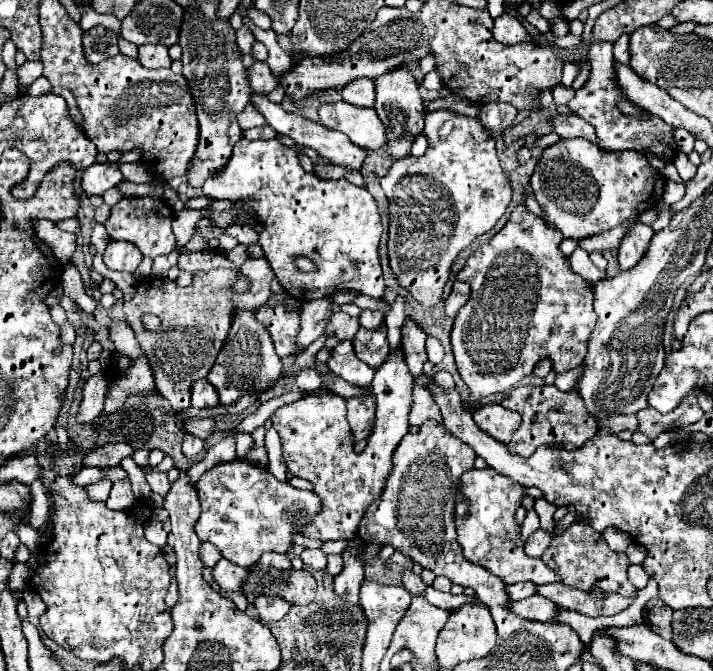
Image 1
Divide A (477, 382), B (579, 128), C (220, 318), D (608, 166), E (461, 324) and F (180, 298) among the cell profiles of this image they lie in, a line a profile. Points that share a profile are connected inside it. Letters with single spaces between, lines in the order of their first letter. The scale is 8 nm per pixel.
A E
B
C F
D

